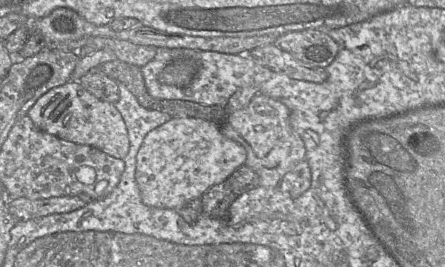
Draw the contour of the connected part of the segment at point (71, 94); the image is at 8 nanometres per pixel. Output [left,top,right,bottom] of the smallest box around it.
[27,80,129,161]

